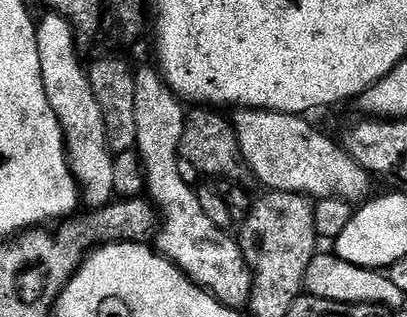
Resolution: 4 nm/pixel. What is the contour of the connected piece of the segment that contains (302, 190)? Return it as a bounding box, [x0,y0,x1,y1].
[234,107,374,201]

